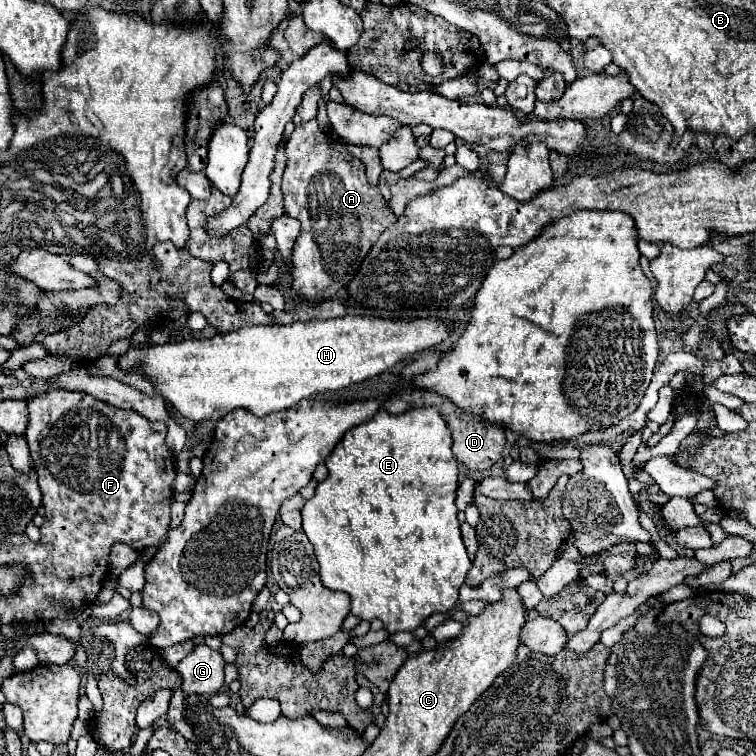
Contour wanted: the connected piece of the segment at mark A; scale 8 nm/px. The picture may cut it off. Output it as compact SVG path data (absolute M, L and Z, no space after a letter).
M316 118L296 126L286 142L286 170L282 178L282 194L284 212L302 222L302 232L292 252L292 288L296 294L304 296L310 302L328 300L342 286L346 286L358 272L372 244L392 222L396 222L394 212L384 206L380 190L368 184L364 162L350 154L338 136L324 132L318 126Z

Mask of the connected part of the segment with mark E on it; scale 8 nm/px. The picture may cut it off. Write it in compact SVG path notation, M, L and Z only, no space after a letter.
M412 408L412 410L406 410L400 416L392 416L384 410L380 410L380 412L376 412L376 416L372 420L348 430L344 434L344 438L336 444L336 448L332 450L332 454L326 460L328 478L318 484L314 498L310 498L302 508L302 528L308 536L308 540L314 546L316 560L320 564L322 584L330 590L346 592L352 598L350 612L356 618L360 618L360 620L374 620L374 618L382 620L384 630L388 632L388 636L392 636L396 632L402 632L402 630L416 630L434 612L448 612L448 610L459 609L471 612L471 615L477 615L482 613L489 605L487 601L483 600L470 601L464 604L458 602L458 588L464 584L464 578L466 578L472 562L468 558L466 546L464 546L462 536L460 536L460 522L456 518L456 512L452 512L452 510L456 510L454 498L456 498L456 486L458 486L458 462L456 462L450 446L452 446L450 430L448 430L446 422L442 420L442 416L438 414L436 408Z

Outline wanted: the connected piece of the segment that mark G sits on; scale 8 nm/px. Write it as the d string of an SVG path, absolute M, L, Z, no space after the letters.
M196 644L176 670L182 676L182 690L186 694L212 696L224 686L224 658L206 644Z

